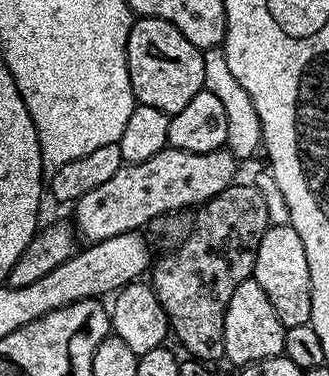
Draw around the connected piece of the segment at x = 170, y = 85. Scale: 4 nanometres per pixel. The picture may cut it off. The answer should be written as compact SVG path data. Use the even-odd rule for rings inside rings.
M139 16L128 35L126 66L137 104L174 114L204 88L203 50L197 49L175 25L159 17Z

